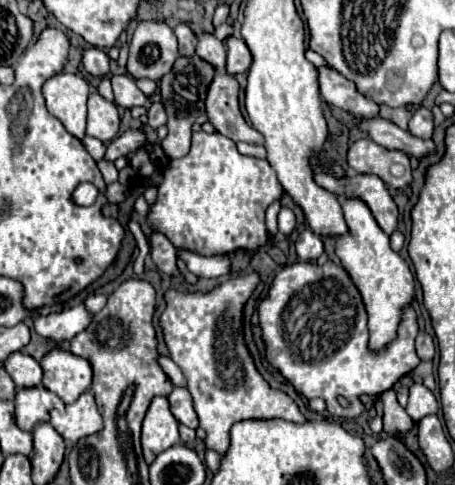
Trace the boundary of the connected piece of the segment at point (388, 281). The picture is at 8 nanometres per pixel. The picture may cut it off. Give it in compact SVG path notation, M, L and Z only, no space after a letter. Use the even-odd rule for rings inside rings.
M340 198L344 208L344 218L350 228L348 234L334 238L336 254L350 274L352 282L360 290L366 314L368 314L368 332L370 332L370 350L382 352L398 336L398 326L402 322L402 312L414 300L414 276L400 254L390 248L388 234L376 224L370 208L358 198Z

